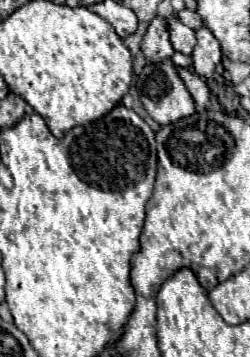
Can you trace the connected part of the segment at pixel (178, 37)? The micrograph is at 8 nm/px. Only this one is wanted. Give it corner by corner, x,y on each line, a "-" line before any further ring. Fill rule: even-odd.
170,16
168,20
172,20
172,24
170,24
170,36
172,36
174,50
190,56
192,50
194,50
194,44
196,44
194,30
188,28
188,26
184,26
176,16

